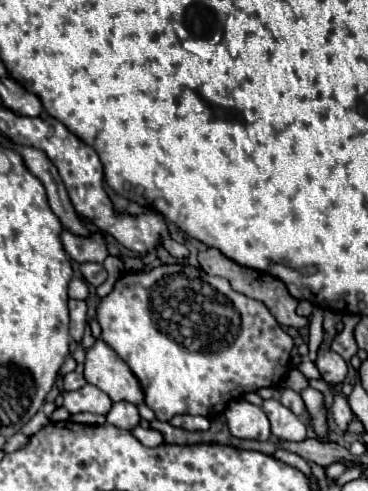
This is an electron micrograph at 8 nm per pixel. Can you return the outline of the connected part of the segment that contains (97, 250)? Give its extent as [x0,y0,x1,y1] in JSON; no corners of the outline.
[60,228,108,264]

